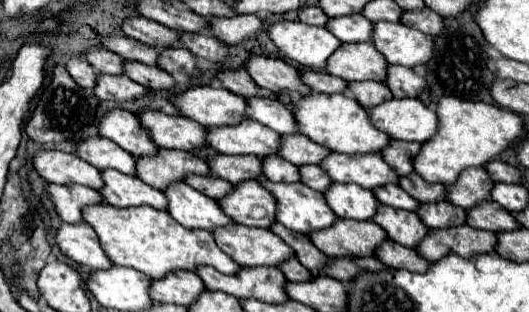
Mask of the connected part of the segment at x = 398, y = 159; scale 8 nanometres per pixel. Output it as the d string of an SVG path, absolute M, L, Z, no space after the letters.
M391 140L387 144L387 148L383 148L381 158L399 174L405 176L409 172L413 172L411 168L411 158L419 152L421 144L415 142L401 142L401 140Z

